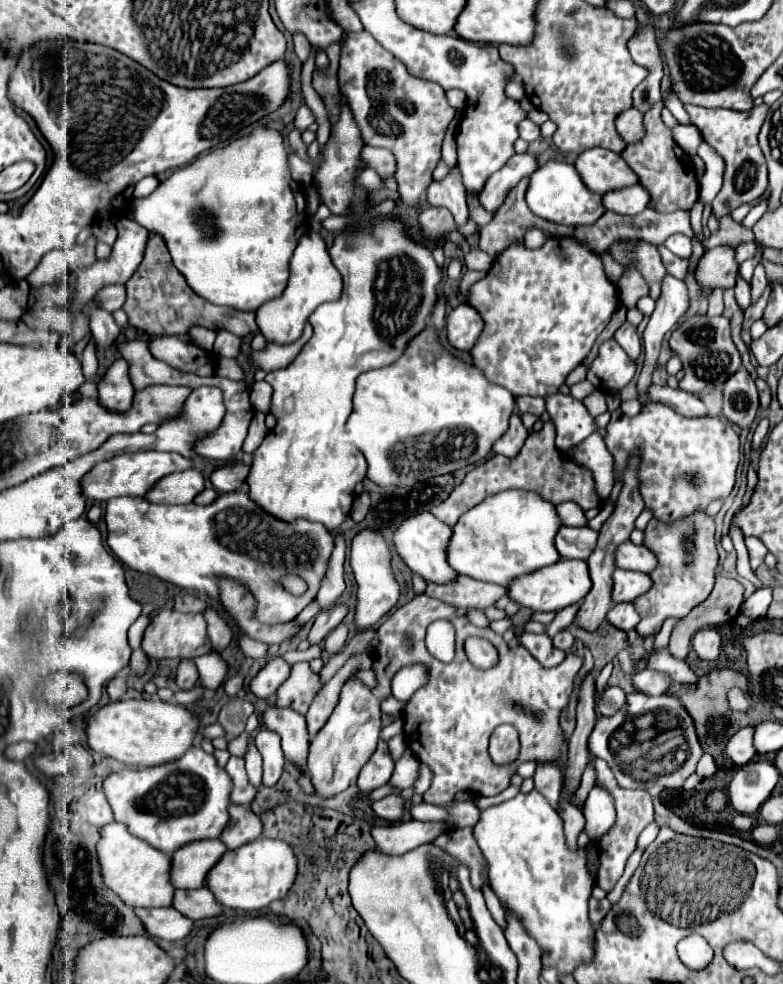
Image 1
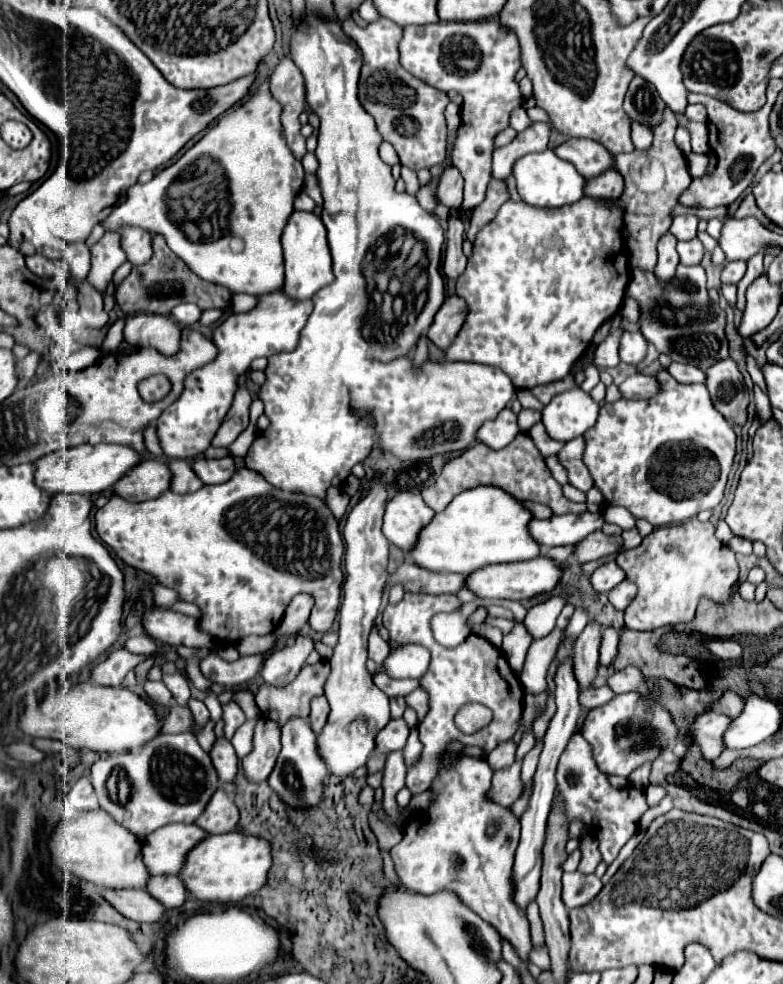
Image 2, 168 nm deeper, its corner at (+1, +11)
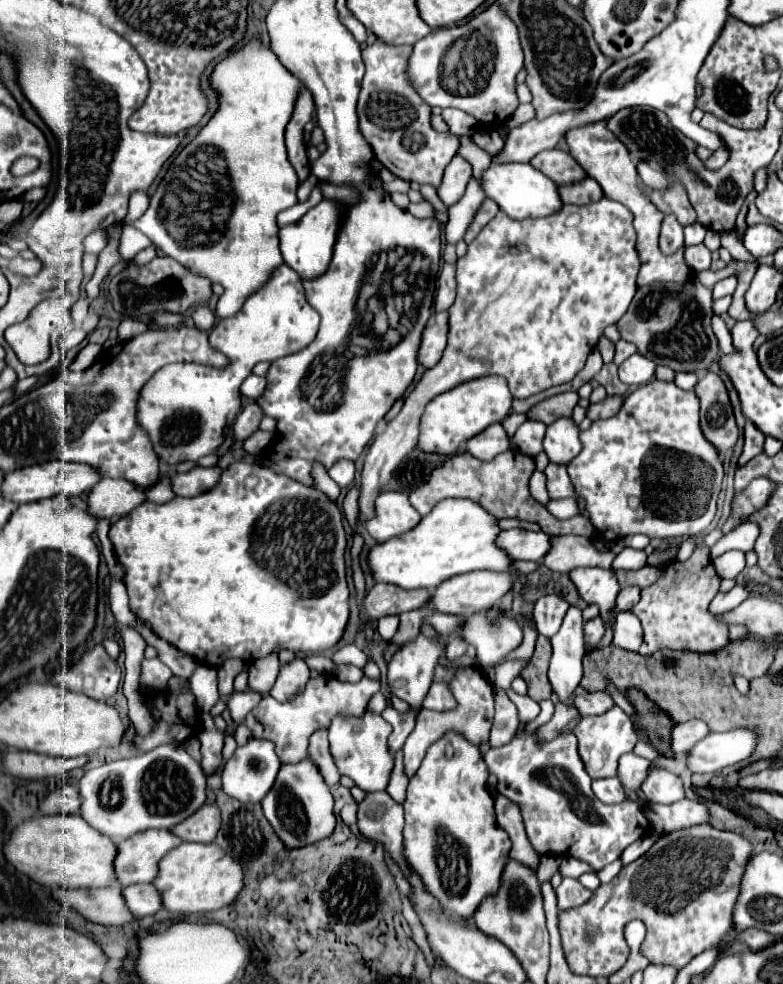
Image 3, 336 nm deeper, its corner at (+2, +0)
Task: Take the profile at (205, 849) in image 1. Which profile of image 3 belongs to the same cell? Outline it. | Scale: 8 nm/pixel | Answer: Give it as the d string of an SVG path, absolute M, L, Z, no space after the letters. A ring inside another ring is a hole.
M148 830L116 844L114 872L120 886L152 882L158 874L158 860L180 840L170 830Z

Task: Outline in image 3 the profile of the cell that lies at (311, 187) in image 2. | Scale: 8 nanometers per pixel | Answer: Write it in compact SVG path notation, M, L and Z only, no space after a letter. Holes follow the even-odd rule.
M308 176L304 182L300 182L300 186L298 186L298 200L300 200L300 202L306 202L306 200L308 200L312 188L316 186L316 182L318 182L316 176Z

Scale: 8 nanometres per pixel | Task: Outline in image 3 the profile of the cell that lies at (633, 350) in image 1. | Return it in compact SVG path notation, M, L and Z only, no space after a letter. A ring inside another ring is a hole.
M632 354L630 358L626 358L620 366L618 366L618 374L620 380L628 386L640 386L640 384L648 384L650 378L654 376L654 364L652 360L644 358L642 354Z

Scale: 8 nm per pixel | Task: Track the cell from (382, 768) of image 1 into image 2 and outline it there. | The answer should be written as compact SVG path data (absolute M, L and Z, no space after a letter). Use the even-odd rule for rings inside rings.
M391 719L377 735L375 739L375 751L377 753L389 753L395 749L403 749L409 735L409 727L403 719Z

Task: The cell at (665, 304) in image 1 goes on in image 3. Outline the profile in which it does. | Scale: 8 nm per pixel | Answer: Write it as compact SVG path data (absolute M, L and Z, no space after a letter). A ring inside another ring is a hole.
M666 214L662 220L662 232L660 232L660 248L664 254L676 252L678 248L684 246L684 236L682 236L682 226L676 220L676 216Z

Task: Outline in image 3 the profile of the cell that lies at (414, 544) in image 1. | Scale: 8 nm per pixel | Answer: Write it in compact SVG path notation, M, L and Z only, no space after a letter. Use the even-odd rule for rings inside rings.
M388 490L376 496L374 518L364 522L364 526L374 540L384 542L412 530L420 518L422 516L408 502L408 494Z

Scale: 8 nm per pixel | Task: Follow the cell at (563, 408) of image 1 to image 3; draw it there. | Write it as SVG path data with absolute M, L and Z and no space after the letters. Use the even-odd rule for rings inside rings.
M558 418L554 424L550 424L544 438L544 452L548 454L550 462L570 464L570 460L582 450L578 434L580 430L570 418Z

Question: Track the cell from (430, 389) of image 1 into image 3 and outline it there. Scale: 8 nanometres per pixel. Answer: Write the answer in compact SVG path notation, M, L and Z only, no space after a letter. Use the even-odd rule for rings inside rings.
M484 376L480 380L464 382L450 392L444 392L436 396L428 408L424 410L424 416L420 420L420 438L418 448L424 452L436 452L450 456L462 448L466 440L482 432L494 422L502 422L510 414L512 406L512 394L508 390L508 384L500 376Z

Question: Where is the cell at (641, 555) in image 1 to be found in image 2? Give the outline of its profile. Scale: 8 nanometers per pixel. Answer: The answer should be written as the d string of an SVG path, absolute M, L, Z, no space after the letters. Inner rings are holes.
M595 531L587 535L581 543L577 543L575 555L579 557L579 563L605 559L615 553L619 553L623 547L623 539L619 535L605 535L601 531Z

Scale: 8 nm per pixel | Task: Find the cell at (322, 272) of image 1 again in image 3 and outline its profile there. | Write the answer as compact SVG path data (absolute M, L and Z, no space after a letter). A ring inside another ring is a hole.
M322 200L318 206L310 208L298 222L280 228L280 250L282 250L284 262L290 268L294 268L302 280L316 278L320 276L320 272L328 268L338 230L344 220L344 212L346 212L346 204L336 200Z

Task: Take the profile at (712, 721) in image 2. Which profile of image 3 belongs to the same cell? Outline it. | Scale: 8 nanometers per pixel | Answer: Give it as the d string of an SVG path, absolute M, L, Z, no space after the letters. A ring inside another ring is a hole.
M690 720L674 724L672 728L672 752L688 754L688 750L708 734L708 726L702 720Z

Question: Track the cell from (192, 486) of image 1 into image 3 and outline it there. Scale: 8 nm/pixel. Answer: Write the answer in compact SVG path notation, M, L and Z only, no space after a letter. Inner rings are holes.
M102 478L88 492L88 514L98 518L126 516L146 500L146 494L122 478Z

